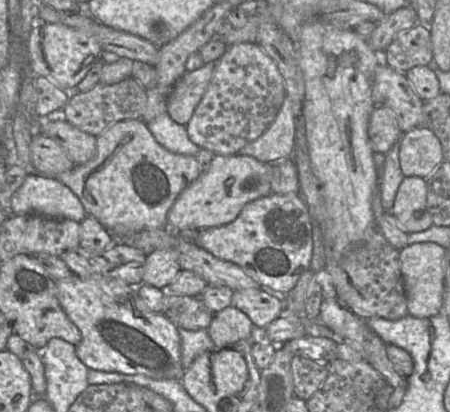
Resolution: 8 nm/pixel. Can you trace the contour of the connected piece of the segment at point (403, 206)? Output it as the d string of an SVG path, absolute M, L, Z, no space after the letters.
M405 177L390 211L407 233L421 232L433 225L427 207L427 183L421 177Z

